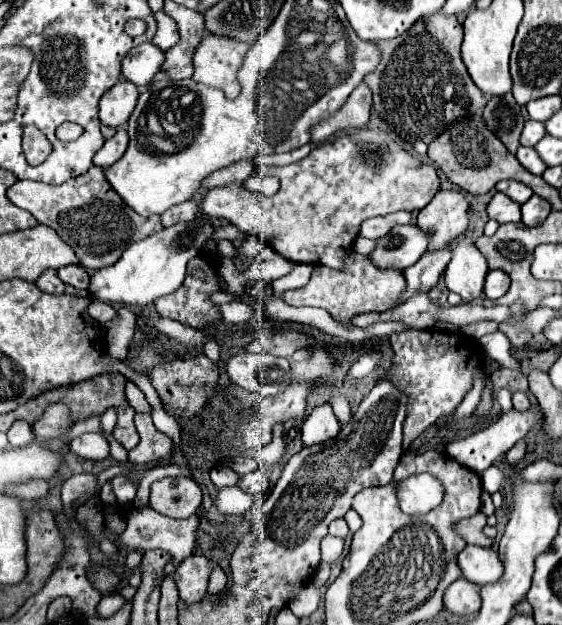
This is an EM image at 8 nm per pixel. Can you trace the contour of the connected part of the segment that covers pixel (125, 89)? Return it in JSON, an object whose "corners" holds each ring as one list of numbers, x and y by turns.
{"corners":[[119,79,99,101,101,123,109,127,123,127,137,105,137,97,137,87,127,79]]}

